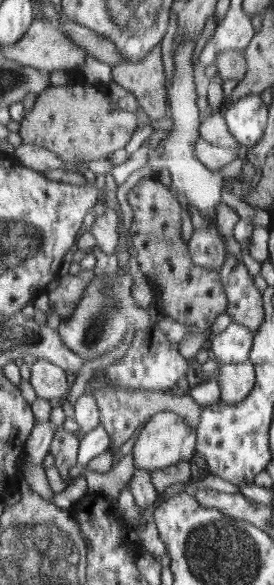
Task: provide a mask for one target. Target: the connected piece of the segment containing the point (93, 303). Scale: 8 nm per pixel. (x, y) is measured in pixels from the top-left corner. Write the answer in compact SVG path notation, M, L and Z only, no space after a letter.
M97 266L94 269L91 271L94 273L92 282L90 282L90 286L86 287L86 293L78 301L78 305L74 307L74 314L66 321L63 320L61 322L58 331L63 344L69 350L75 352L75 354L83 356L83 360L95 360L96 358L105 356L105 354L109 354L109 352L115 350L123 342L127 332L131 332L131 330L145 330L149 328L149 320L151 320L149 314L147 314L147 310L139 308L137 302L135 302L135 298L133 298L132 288L134 282L130 266L127 266L124 270L117 267L115 273L97 272Z

